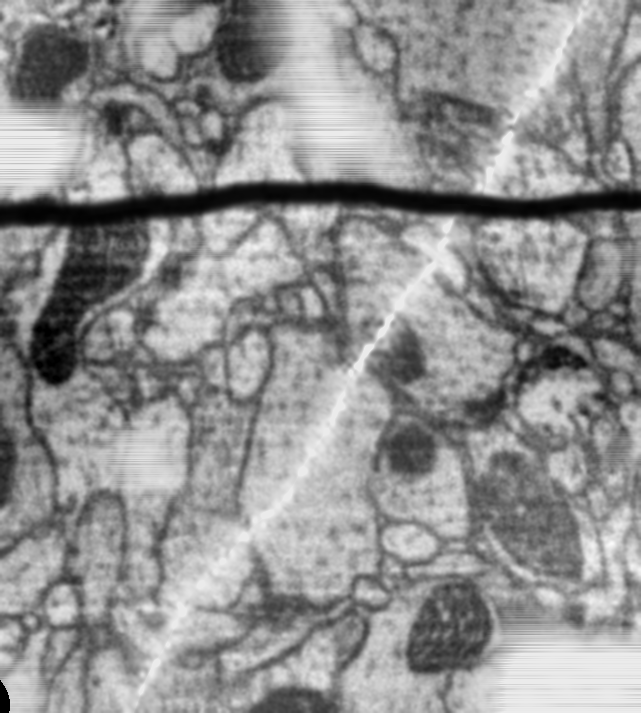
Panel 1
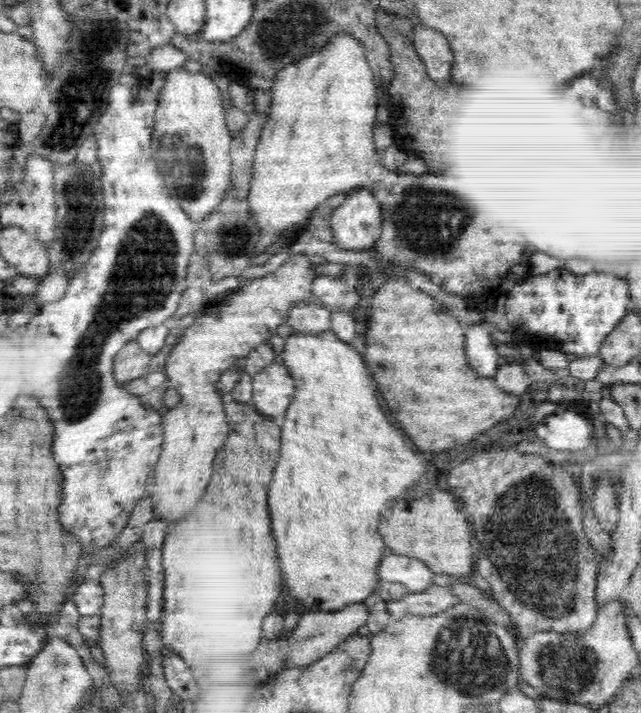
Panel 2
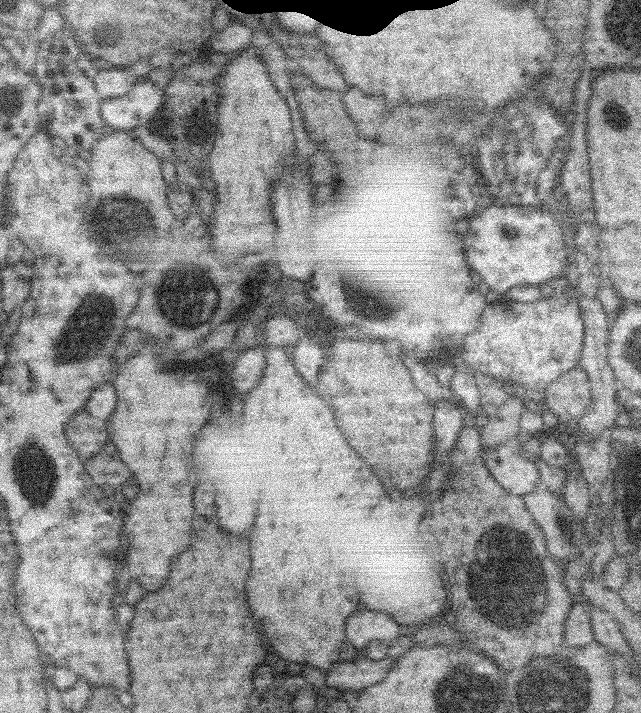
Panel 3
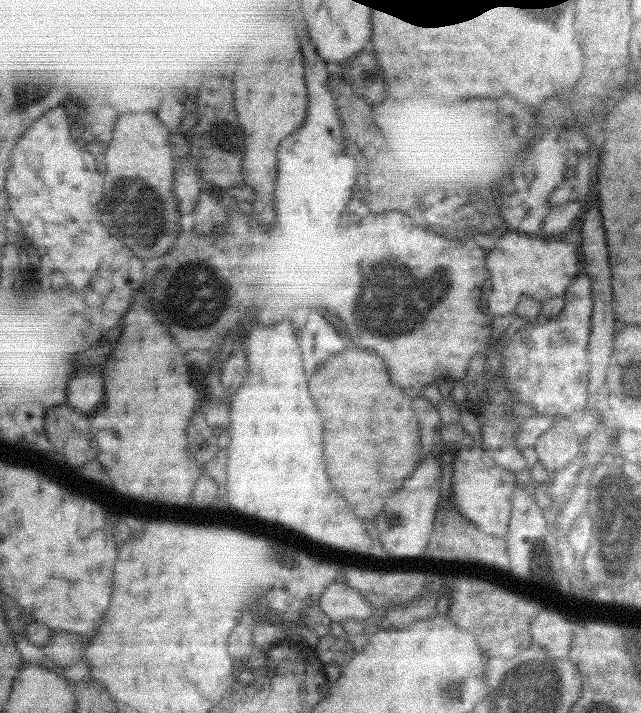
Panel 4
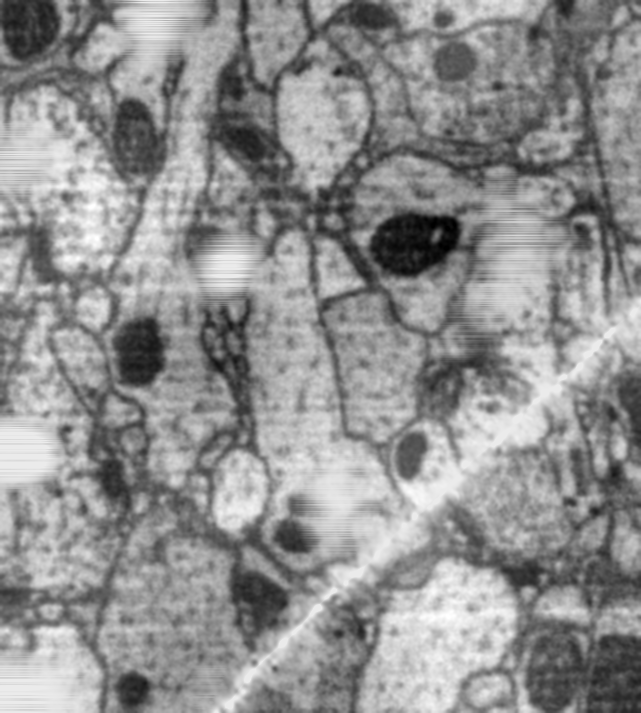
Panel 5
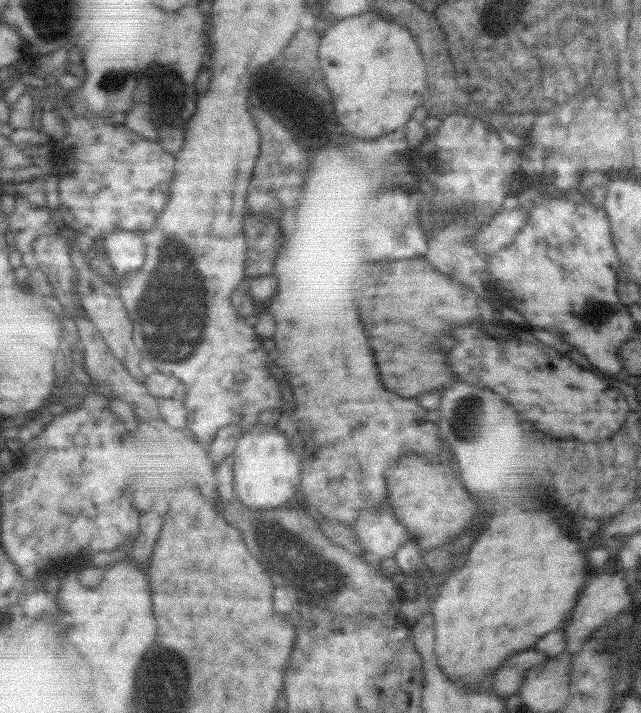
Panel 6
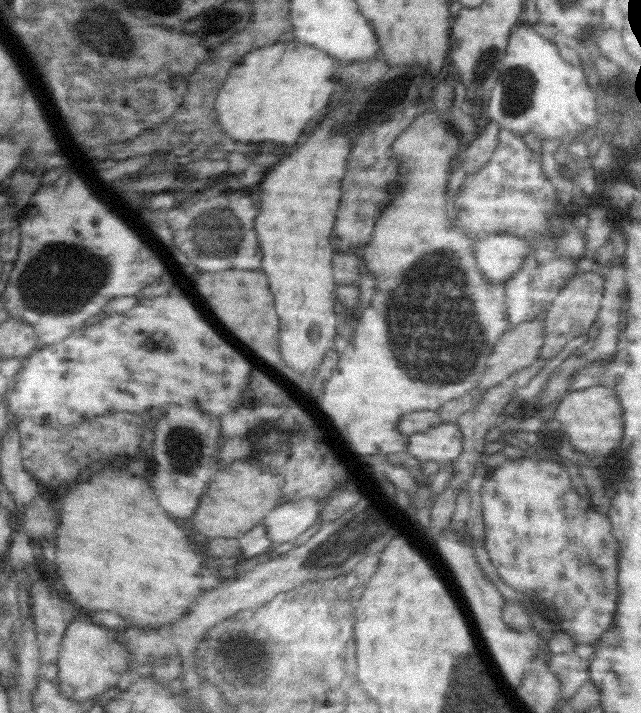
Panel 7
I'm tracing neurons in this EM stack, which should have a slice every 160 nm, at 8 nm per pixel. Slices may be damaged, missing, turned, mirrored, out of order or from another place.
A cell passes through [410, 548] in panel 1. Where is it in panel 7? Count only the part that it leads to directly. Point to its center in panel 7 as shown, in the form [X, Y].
[288, 521]

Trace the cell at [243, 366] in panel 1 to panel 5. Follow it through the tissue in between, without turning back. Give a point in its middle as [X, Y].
[240, 487]

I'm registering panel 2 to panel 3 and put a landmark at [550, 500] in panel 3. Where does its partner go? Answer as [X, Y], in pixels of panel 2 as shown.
[586, 459]

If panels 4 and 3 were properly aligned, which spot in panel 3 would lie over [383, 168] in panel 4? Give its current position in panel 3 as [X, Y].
[364, 161]

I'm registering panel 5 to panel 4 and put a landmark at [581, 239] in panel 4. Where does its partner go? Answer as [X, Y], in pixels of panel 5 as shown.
[586, 168]

